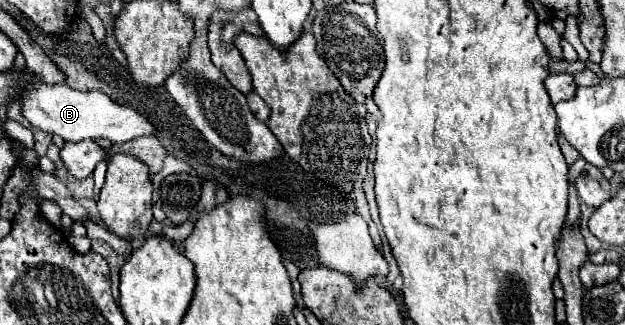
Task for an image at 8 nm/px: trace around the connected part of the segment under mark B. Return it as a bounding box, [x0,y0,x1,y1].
[22,82,156,142]

